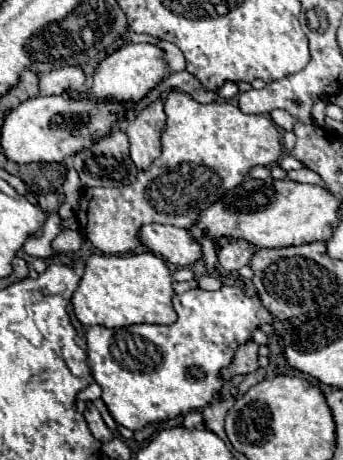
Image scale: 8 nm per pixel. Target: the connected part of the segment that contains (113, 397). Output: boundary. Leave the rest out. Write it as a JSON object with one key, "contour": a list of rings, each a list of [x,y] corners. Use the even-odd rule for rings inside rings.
{"contour":[[[227,284],[215,292],[195,288],[179,294],[173,298],[173,308],[177,322],[171,326],[91,326],[85,332],[87,362],[95,382],[103,390],[101,398],[115,422],[129,430],[171,420],[215,402],[223,388],[217,372],[231,362],[241,344],[251,340],[257,324],[271,322],[271,314],[257,296],[245,296],[241,288]]]}

